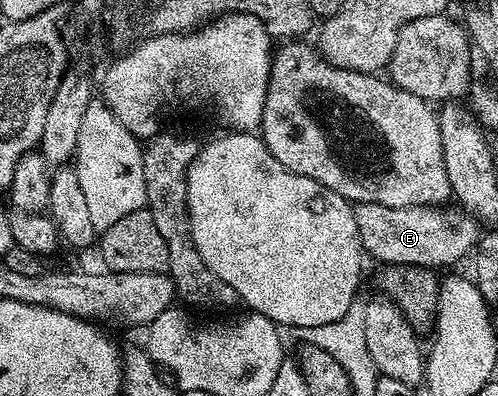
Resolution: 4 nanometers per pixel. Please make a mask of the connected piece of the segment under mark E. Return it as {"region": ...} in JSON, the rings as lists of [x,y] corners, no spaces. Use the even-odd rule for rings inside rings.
{"region":[[[361,201],[355,205],[353,212],[365,253],[385,265],[420,266],[440,270],[442,266],[456,263],[467,253],[469,255],[480,237],[480,226],[475,217],[453,218],[450,213],[433,205],[402,208]]]}

